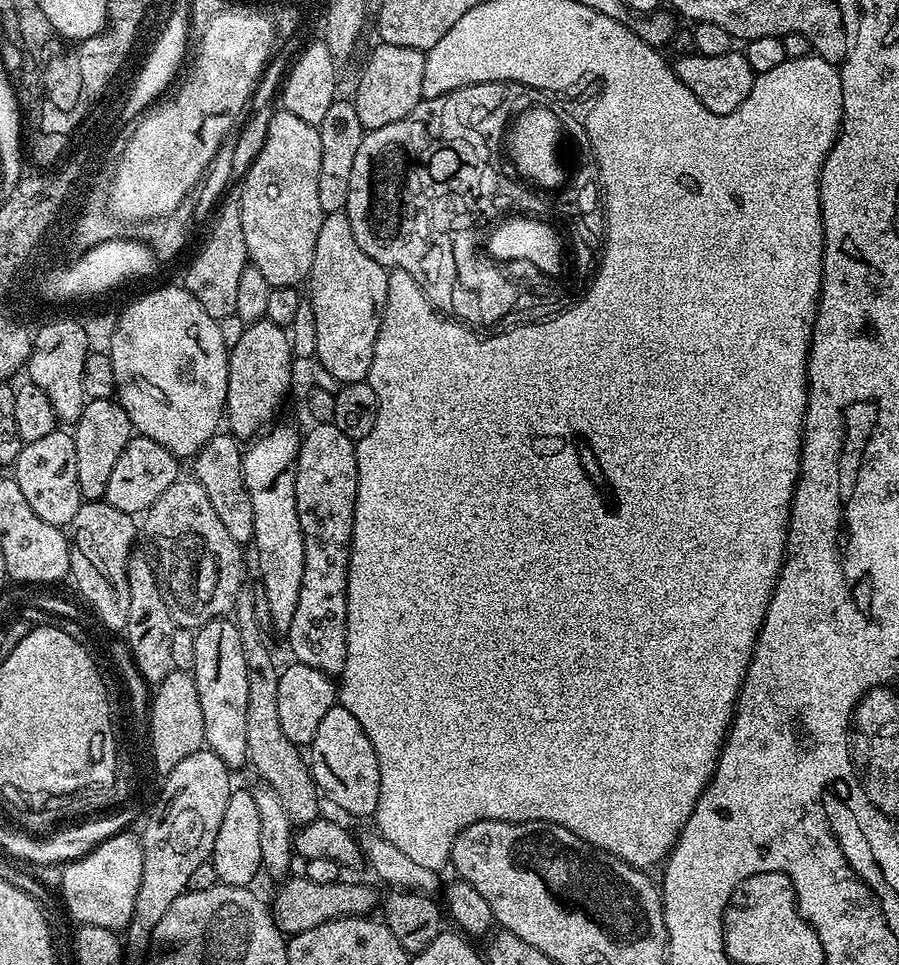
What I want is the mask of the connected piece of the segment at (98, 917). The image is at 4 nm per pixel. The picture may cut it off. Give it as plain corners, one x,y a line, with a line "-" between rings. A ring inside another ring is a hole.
123,830
106,838
88,855
71,861
63,869
64,877
58,881
58,887
67,891
76,916
84,917
94,926
124,930
134,914
134,898
138,898
138,886
143,878
143,846
141,837
131,836
129,832

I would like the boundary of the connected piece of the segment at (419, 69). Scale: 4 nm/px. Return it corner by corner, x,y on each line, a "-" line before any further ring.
383,42
377,45
368,56
368,65
360,76
360,85
354,97
358,122
362,122
365,130
390,126
390,122
404,120
424,100
422,82
426,70
425,53
410,46
394,46

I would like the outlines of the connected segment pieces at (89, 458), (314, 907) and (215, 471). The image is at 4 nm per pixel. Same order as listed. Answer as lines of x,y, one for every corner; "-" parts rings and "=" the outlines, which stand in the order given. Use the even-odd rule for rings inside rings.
115,399
88,400
74,425
74,435
78,454
80,495
85,501
101,499
106,482
114,471
114,462
118,462
118,454
122,454
122,450
134,435
130,418
=
288,878
279,885
276,897
270,900
272,921
280,927
280,931
289,937
302,934
306,930
314,930
314,926
322,926
331,920
339,920
341,916
363,916
375,913
378,908
376,892
368,884
344,884
343,879
332,884
318,884
306,878
292,880
=
231,434
210,437
196,453
194,463
196,463
195,479
199,480
206,490
206,498
210,498
210,506
214,506
218,518
222,518
222,526
226,526
230,538
234,538
234,542
241,546
251,545
256,535
254,510
244,485
244,458
237,437

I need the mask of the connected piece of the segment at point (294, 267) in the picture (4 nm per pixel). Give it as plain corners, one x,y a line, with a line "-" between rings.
273,111
265,144
242,177
244,185
238,193
248,259
251,267
262,270
262,278
273,288
299,285
310,274
314,242
318,242
318,230
326,215
318,202
321,166
319,127
289,112

